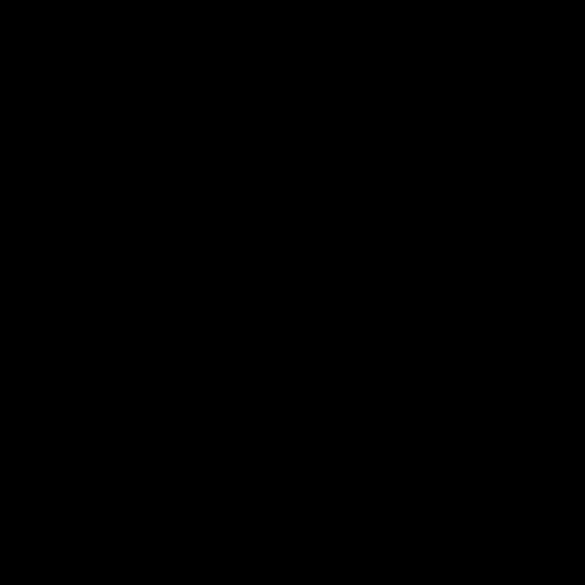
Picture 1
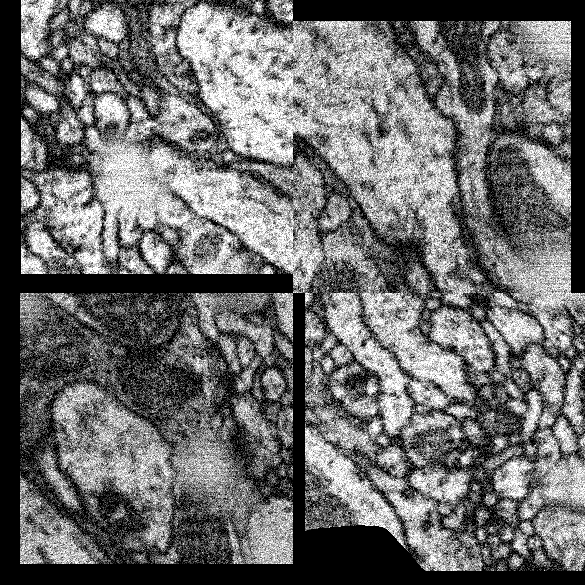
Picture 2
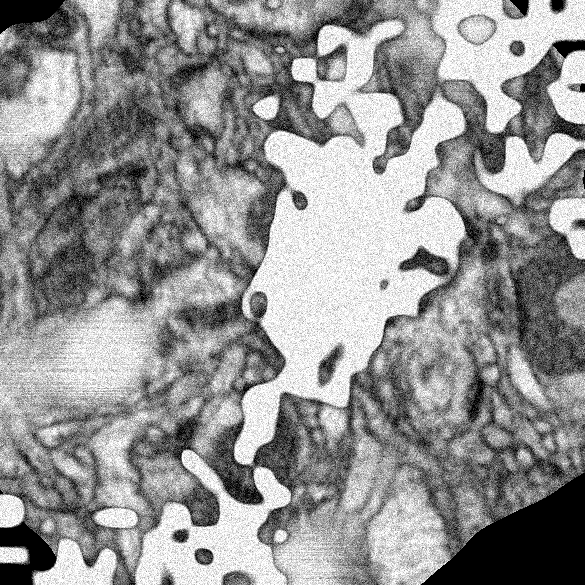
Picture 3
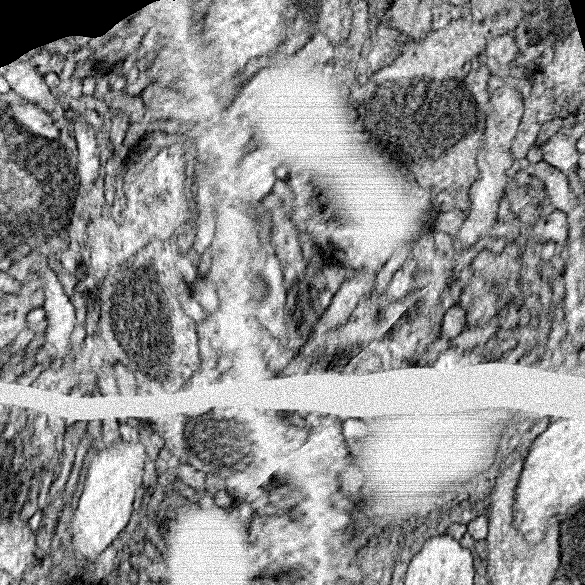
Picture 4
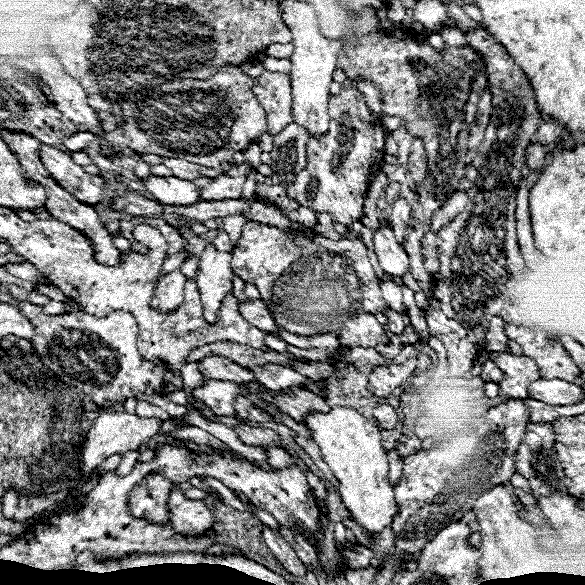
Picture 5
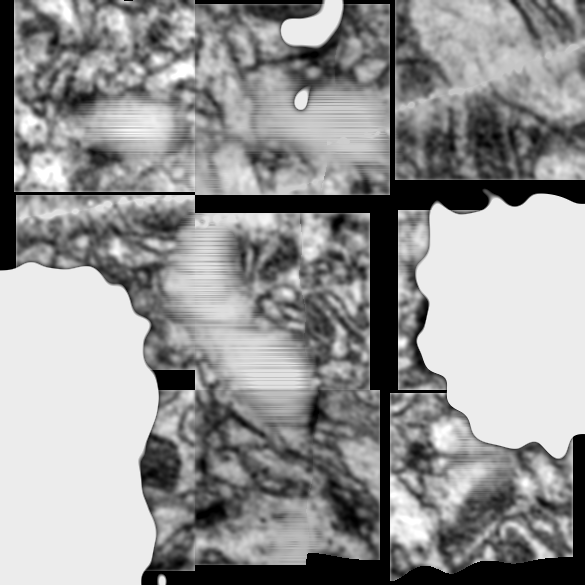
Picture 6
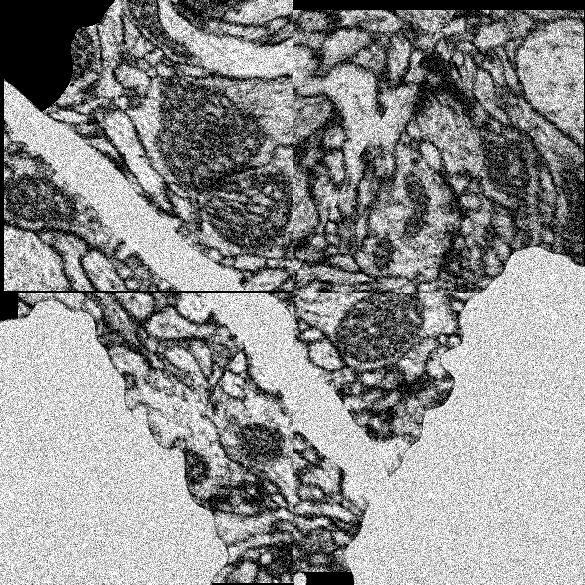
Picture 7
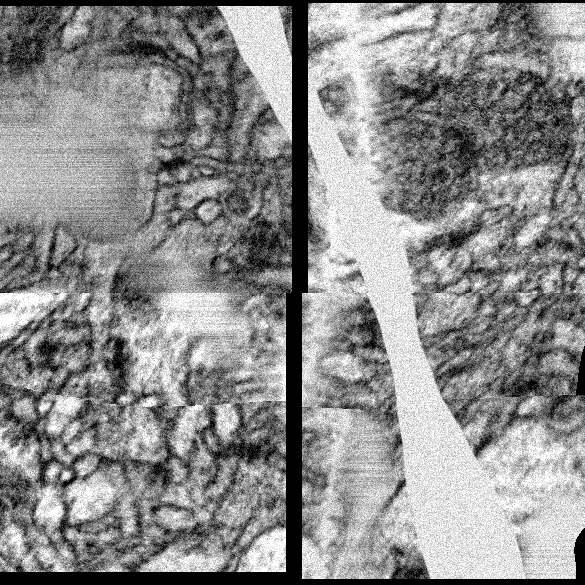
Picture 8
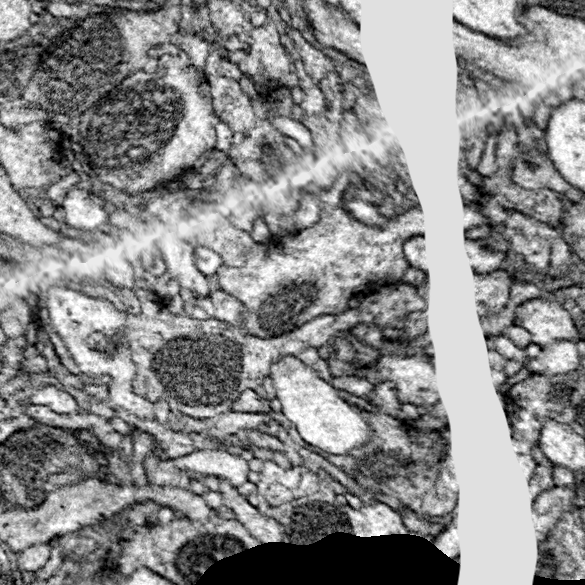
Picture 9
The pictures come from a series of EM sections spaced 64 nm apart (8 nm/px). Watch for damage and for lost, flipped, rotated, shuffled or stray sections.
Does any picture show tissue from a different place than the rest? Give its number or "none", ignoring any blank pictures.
2

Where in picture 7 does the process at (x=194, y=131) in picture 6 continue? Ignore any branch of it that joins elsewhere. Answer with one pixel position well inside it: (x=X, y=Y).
(x=333, y=139)

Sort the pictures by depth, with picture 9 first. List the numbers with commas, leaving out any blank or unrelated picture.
9, 8, 4, 3, 7, 5, 6

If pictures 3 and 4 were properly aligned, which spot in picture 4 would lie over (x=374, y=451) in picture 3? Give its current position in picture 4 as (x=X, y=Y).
(x=228, y=120)

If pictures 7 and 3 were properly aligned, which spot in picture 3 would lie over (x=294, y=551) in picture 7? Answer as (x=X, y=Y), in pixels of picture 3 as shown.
(x=477, y=133)

